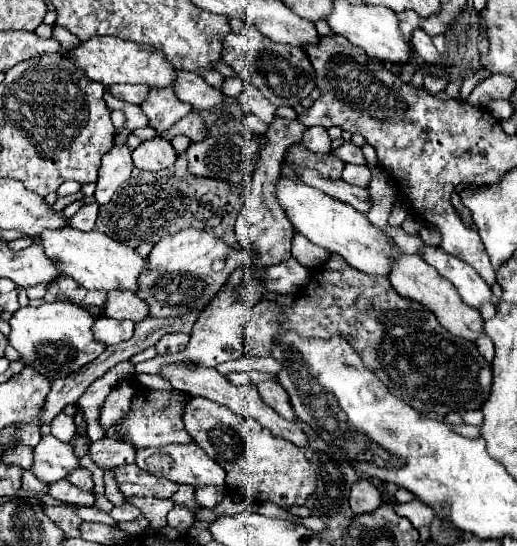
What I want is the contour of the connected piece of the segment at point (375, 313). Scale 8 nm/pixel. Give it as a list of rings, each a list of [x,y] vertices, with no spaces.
[[[331,254],[325,266],[311,272],[305,292],[295,300],[293,308],[285,310],[283,320],[279,320],[279,308],[269,300],[263,300],[253,308],[251,320],[245,326],[245,342],[243,342],[245,354],[269,356],[271,344],[277,338],[277,332],[289,330],[289,328],[309,338],[311,336],[329,338],[335,334],[345,336],[349,344],[359,352],[363,364],[371,372],[375,372],[387,388],[391,388],[389,392],[409,402],[413,408],[421,412],[435,412],[439,416],[445,416],[449,412],[481,410],[481,406],[489,398],[491,384],[493,384],[493,368],[491,368],[491,362],[487,362],[479,354],[475,342],[453,336],[449,330],[445,330],[439,324],[437,316],[429,308],[425,308],[415,300],[399,296],[385,276],[369,276],[369,274],[357,272],[355,268],[345,264],[345,260],[341,260],[341,256],[337,254]]]

